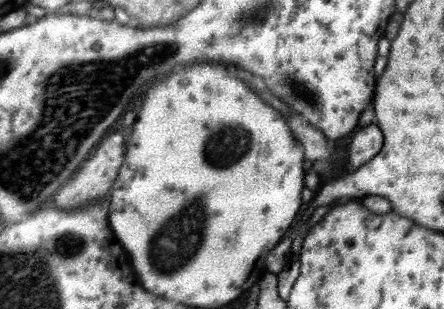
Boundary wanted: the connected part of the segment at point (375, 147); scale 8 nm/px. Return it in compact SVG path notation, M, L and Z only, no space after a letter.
M370 124L366 128L361 128L350 140L350 148L347 150L348 162L352 168L360 168L366 164L376 152L382 148L382 132L376 124Z

